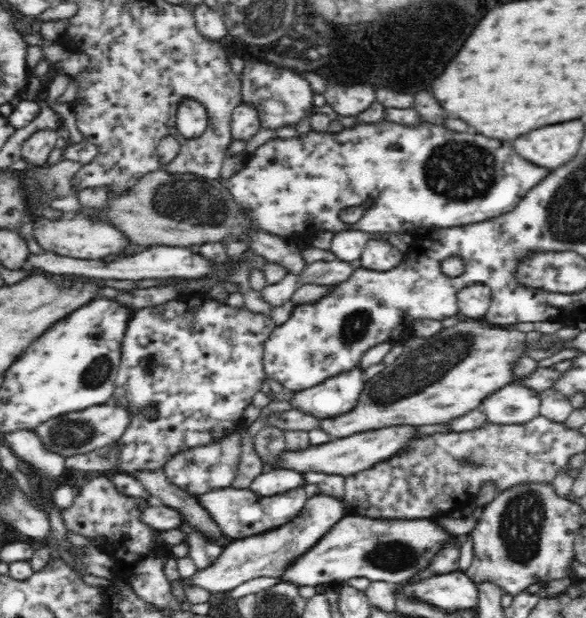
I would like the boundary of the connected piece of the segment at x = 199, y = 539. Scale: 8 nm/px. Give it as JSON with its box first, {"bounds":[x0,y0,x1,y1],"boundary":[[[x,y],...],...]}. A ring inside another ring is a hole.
{"bounds":[179,522,224,570],"boundary":[[[186,522],[179,527],[185,536],[184,543],[189,546],[188,557],[195,563],[198,570],[209,567],[219,559],[224,547],[220,543],[208,541],[202,533]]]}

